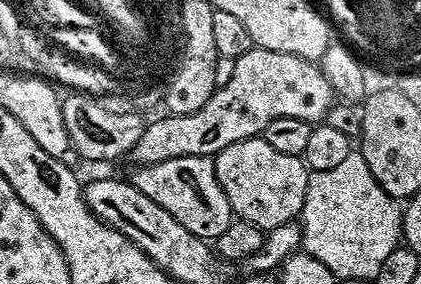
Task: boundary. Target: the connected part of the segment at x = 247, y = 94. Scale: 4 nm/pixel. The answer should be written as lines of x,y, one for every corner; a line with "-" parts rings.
255,46
250,53
244,54
239,60
233,61
234,73
230,81
225,81
224,86
219,87
213,98
204,106
204,110
196,110
196,114
187,116
167,115
166,120
158,120
147,123
140,142
136,142
132,153
135,165
145,166
168,162
172,158
196,158
197,156
218,157
221,152
228,150
236,142
244,142
261,137
280,118
300,118
304,122
317,125
325,121
331,115
336,104
334,87
328,82
328,78
322,73
317,63
296,58
292,54
276,54
272,50
264,50

